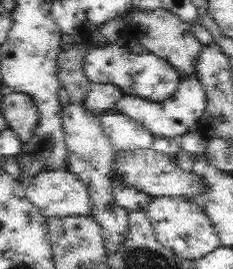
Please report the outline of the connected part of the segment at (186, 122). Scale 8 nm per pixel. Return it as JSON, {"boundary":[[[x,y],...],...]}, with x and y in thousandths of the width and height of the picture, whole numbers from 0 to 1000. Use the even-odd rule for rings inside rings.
{"boundary":[[[777,290],[764,335],[747,353],[695,372],[691,379],[648,379],[614,361],[541,353],[498,379],[494,413],[554,428],[562,439],[618,461],[657,498],[695,506],[708,517],[785,506],[790,498],[833,494],[858,483],[858,446],[880,424],[888,361],[867,316],[845,290]]]}

